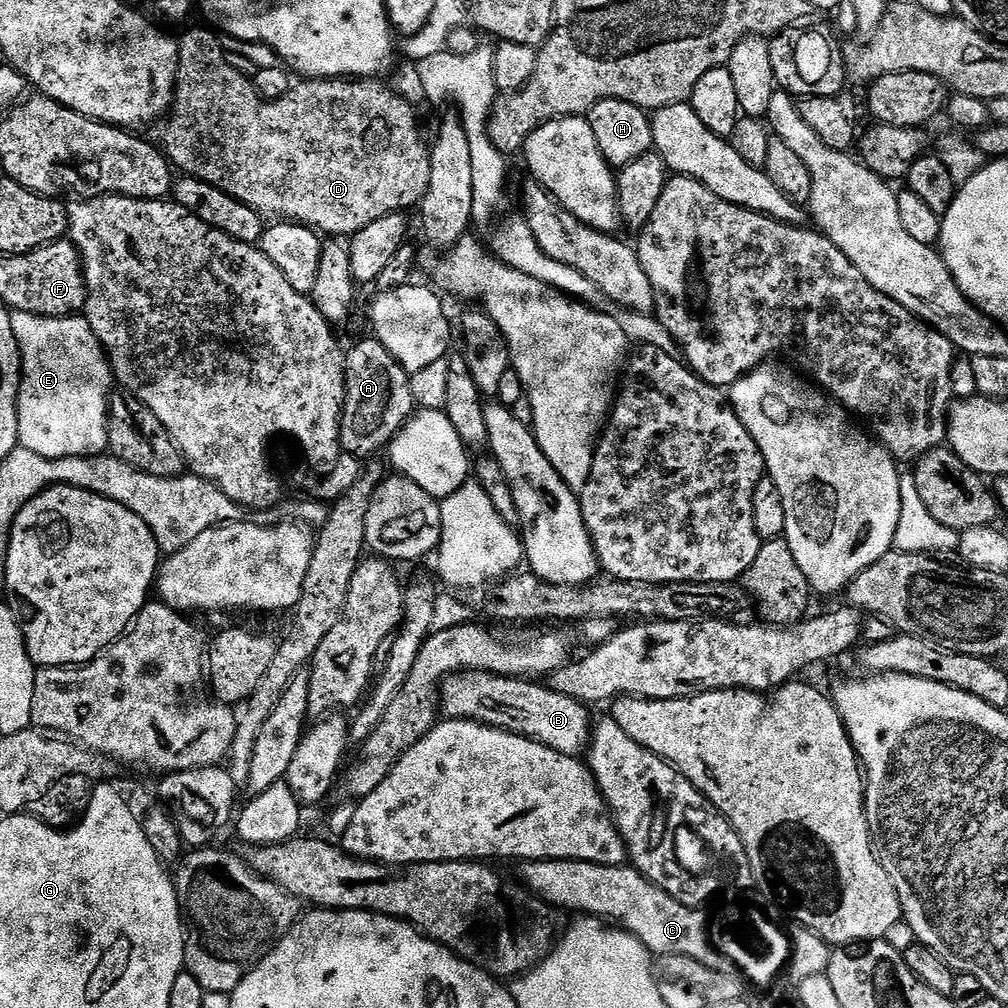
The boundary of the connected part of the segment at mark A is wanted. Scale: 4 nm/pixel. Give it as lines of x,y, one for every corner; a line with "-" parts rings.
367,339
349,347
344,361
346,394
340,415
340,447
357,458
375,457
384,447
385,451
413,419
416,408
414,394
410,394
409,369
402,367
382,342

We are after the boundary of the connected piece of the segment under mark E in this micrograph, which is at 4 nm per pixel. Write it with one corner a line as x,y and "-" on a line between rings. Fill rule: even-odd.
12,312
14,334
20,347
20,397
18,398
19,447
34,450
42,458
82,458
108,452
108,402
114,391
108,353
83,315
39,316

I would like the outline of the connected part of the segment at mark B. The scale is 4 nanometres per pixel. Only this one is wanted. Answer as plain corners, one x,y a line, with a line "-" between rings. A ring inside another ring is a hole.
454,672
445,678
440,685
439,711
449,720
476,720
491,728
501,728
536,740
550,746
550,750
558,750
558,754
574,757
579,757
587,749
594,727
594,716
588,713
591,712
589,705
566,698
566,694
558,694
540,682
518,680
515,676
495,676
489,672

